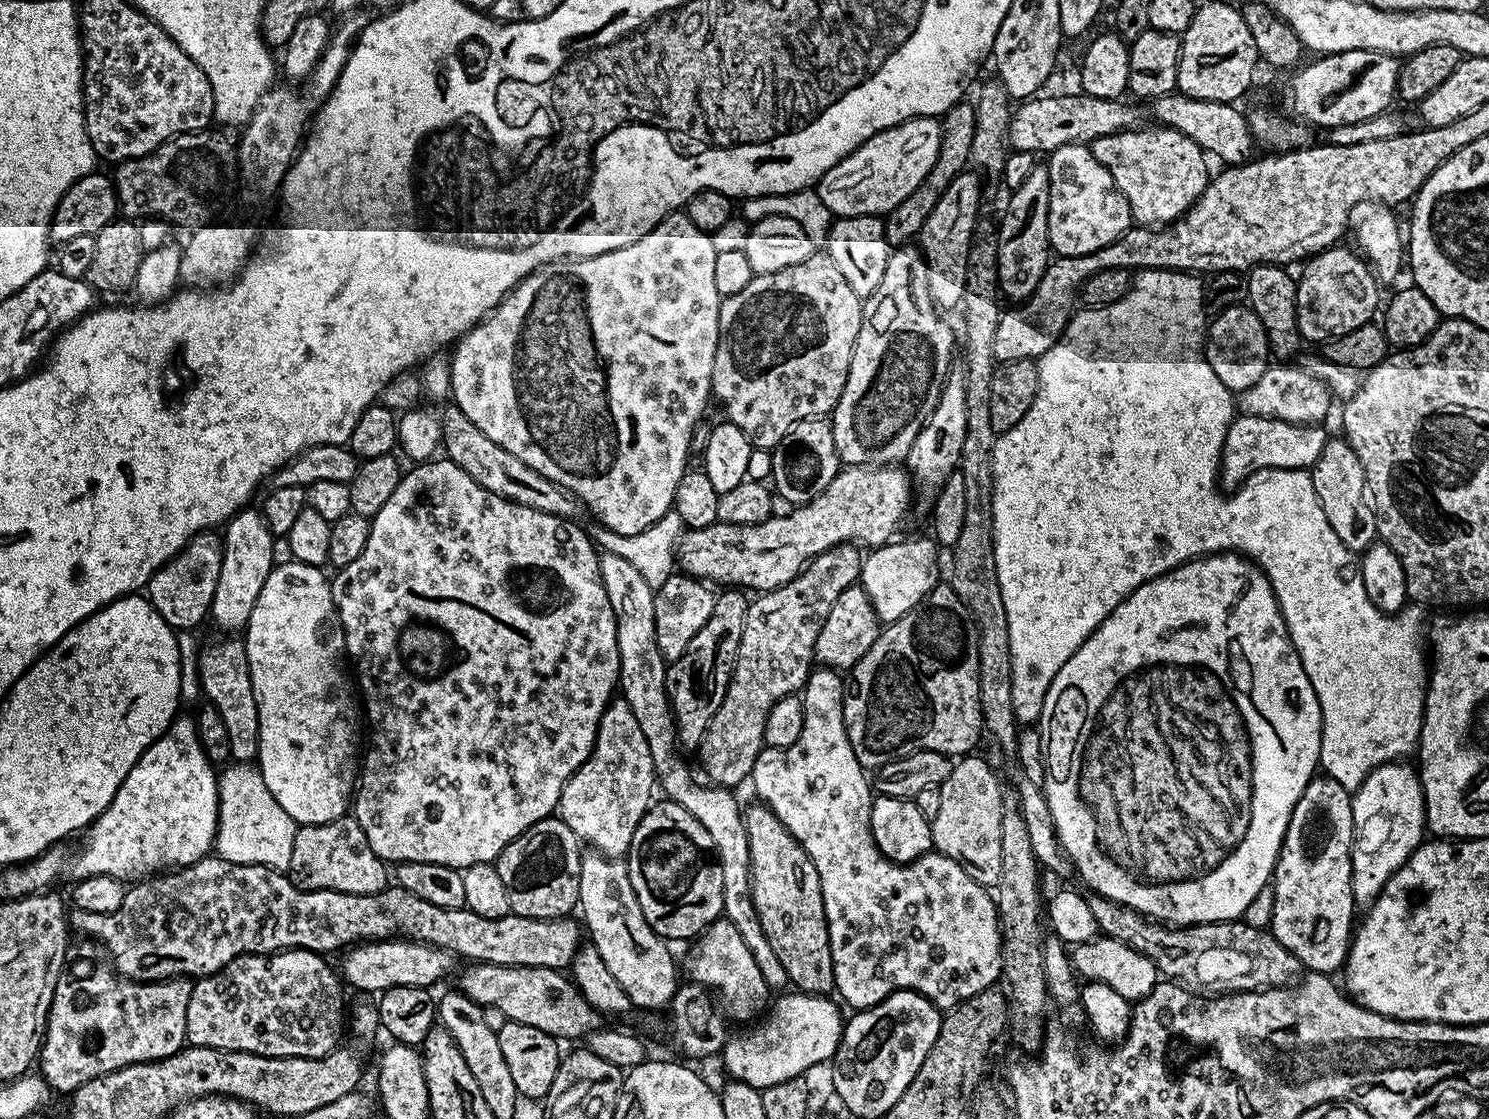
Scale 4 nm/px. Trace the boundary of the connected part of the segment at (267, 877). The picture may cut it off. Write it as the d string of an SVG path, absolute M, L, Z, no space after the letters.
M215 854L203 856L198 862L194 862L185 868L172 870L167 874L156 874L151 878L145 878L133 883L131 887L125 891L124 897L122 898L122 906L118 906L118 910L114 910L114 914L90 914L89 912L72 910L68 912L68 923L73 933L81 932L81 937L91 938L97 945L102 946L102 948L105 948L105 950L112 955L108 955L110 957L111 966L120 976L127 980L137 981L161 981L172 980L176 977L199 978L202 976L213 976L215 972L222 970L222 966L234 962L234 958L238 958L239 956L266 956L290 948L305 948L307 952L319 952L321 954L329 954L328 952L336 951L339 953L341 950L347 949L353 942L375 942L393 938L403 938L406 940L414 940L422 944L432 944L435 948L441 948L442 950L451 952L452 955L457 958L463 958L463 956L465 956L465 961L478 964L518 966L519 968L546 967L559 970L567 969L569 965L571 965L573 958L576 957L576 951L582 946L582 939L580 940L580 932L582 936L581 925L577 923L577 921L576 925L575 922L572 921L572 918L539 920L538 918L526 918L525 916L515 914L509 914L500 918L482 918L467 907L443 908L442 906L434 906L434 902L426 902L426 898L418 898L418 894L410 894L405 888L399 886L389 886L381 892L375 892L374 894L346 894L338 890L306 890L305 888L294 886L292 879L283 871L267 868L261 864L235 864Z

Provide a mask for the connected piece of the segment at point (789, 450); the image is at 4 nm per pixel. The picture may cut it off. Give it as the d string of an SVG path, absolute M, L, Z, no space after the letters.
M817 418L798 422L784 435L782 442L771 449L772 480L771 487L775 495L784 500L789 500L789 505L799 506L808 504L841 470L840 455L834 446L834 430L827 419Z

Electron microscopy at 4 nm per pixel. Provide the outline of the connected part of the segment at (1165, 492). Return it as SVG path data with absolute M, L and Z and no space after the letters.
M1140 270L1135 273L1132 286L1129 288L1126 295L1118 302L1114 302L1105 308L1089 308L1085 307L1083 310L1077 311L1072 319L1068 321L1066 330L1060 336L1060 341L1054 345L1050 350L1046 350L1046 354L1042 354L1038 361L1038 394L1034 394L1034 402L1030 405L1030 410L1026 410L1026 414L1022 417L1022 422L1018 422L1018 426L1014 426L1010 430L999 433L994 442L994 522L992 529L994 530L994 562L998 566L998 586L1002 586L1002 606L1006 606L1006 622L1008 623L1008 633L1010 634L1010 654L1012 655L1012 693L1014 694L1014 714L1017 721L1024 726L1032 726L1043 717L1044 703L1046 702L1046 694L1050 690L1050 686L1054 682L1054 678L1058 674L1058 670L1062 670L1062 666L1066 666L1066 662L1071 658L1075 652L1082 646L1082 642L1086 642L1086 638L1096 627L1103 622L1107 616L1117 606L1122 603L1128 595L1134 590L1138 590L1138 586L1142 586L1146 582L1150 582L1154 578L1158 578L1167 572L1173 572L1179 564L1185 564L1188 560L1195 560L1198 556L1206 556L1218 552L1239 552L1240 555L1248 557L1252 563L1257 564L1263 572L1268 575L1270 586L1276 595L1276 601L1280 607L1282 618L1288 627L1288 637L1292 639L1292 644L1296 648L1298 658L1302 662L1302 666L1306 670L1306 674L1310 678L1310 686L1314 686L1314 694L1320 703L1320 762L1319 767L1322 769L1323 775L1334 778L1334 782L1338 782L1338 786L1342 786L1347 792L1355 793L1357 788L1362 786L1362 782L1368 775L1374 771L1378 766L1383 764L1391 764L1399 761L1401 758L1408 758L1408 755L1417 751L1420 743L1420 731L1424 725L1424 694L1428 687L1428 678L1430 675L1429 665L1426 663L1426 656L1424 660L1424 620L1420 617L1421 609L1416 606L1405 606L1395 614L1387 612L1379 612L1374 606L1374 602L1370 602L1370 598L1366 598L1366 586L1362 586L1362 574L1360 573L1360 562L1357 553L1352 552L1346 546L1342 546L1342 538L1338 538L1338 534L1334 534L1334 530L1330 526L1330 522L1326 522L1326 514L1322 514L1322 506L1318 502L1318 494L1314 494L1314 482L1312 481L1311 471L1302 468L1281 468L1278 476L1280 476L1280 496L1236 496L1240 494L1225 494L1218 487L1218 477L1220 474L1220 455L1222 454L1222 446L1226 438L1226 430L1232 425L1234 419L1234 396L1229 392L1228 387L1221 382L1218 374L1214 374L1214 370L1210 366L1210 362L1204 356L1204 338L1206 335L1206 313L1204 309L1204 289L1205 285L1200 284L1201 277L1190 272L1167 272L1166 270Z

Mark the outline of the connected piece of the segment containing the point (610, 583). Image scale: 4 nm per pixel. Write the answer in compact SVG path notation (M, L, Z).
M604 552L600 556L600 573L606 586L606 598L610 598L610 606L616 619L620 659L618 692L630 706L630 710L634 710L634 718L638 718L638 726L642 726L642 734L646 734L646 746L650 746L659 787L664 787L663 795L667 799L675 800L687 812L694 814L694 818L698 818L698 822L706 826L706 834L714 838L716 859L722 866L723 915L730 922L734 922L734 926L738 926L738 932L745 939L746 946L750 946L750 954L754 954L754 962L758 962L758 970L762 970L762 978L766 978L769 989L784 987L787 989L790 981L786 974L786 966L778 962L778 954L774 954L770 938L766 938L762 922L758 920L758 910L754 910L750 842L746 838L742 804L732 797L735 795L727 788L709 786L707 783L699 784L692 777L687 762L680 757L676 718L672 715L672 703L668 700L666 690L668 669L662 650L658 650L658 638L654 634L656 593L646 582L646 578L642 578L642 574L638 574L638 570L634 570L634 566L626 562L626 558L618 558L618 554Z

